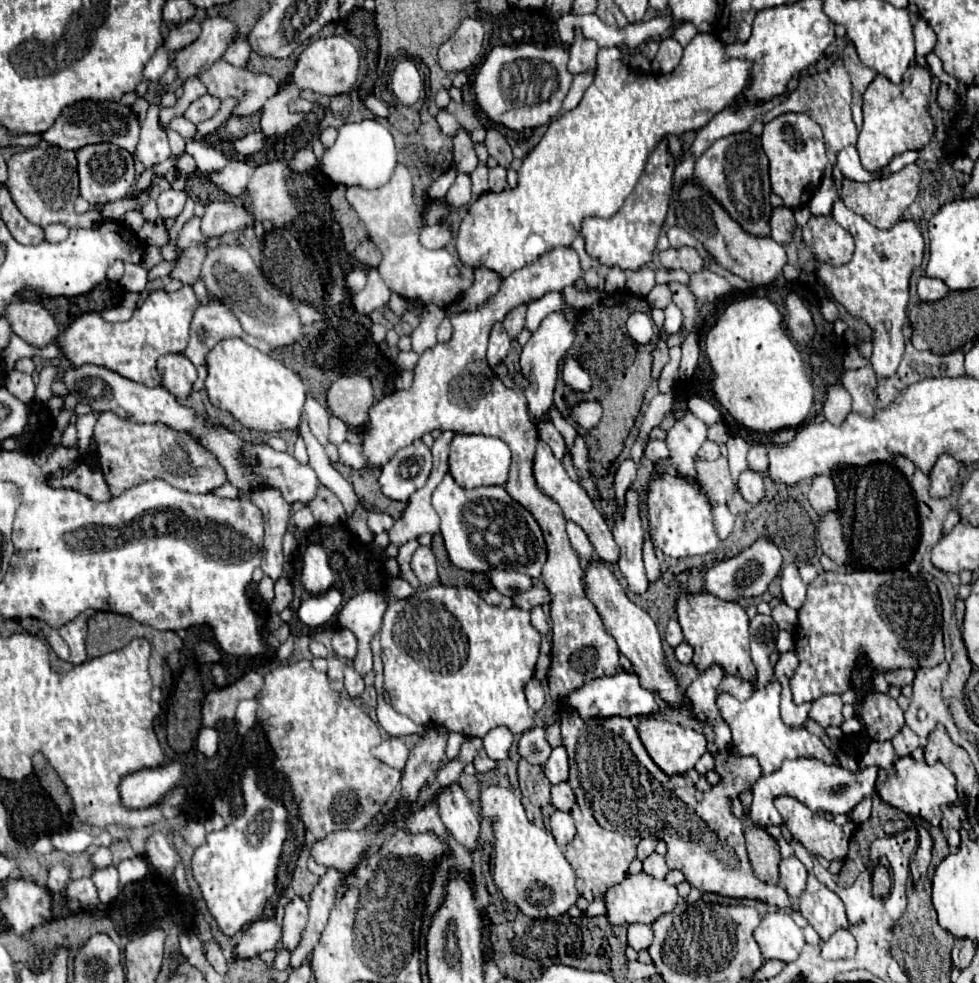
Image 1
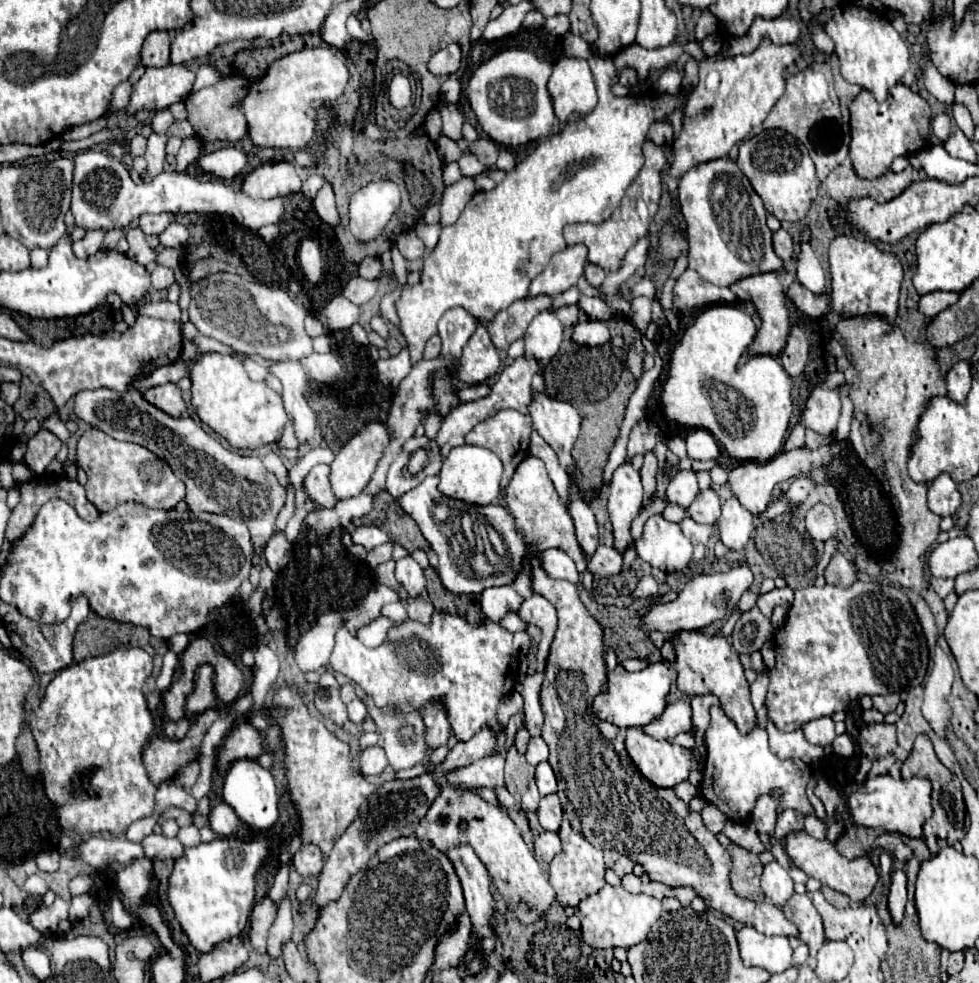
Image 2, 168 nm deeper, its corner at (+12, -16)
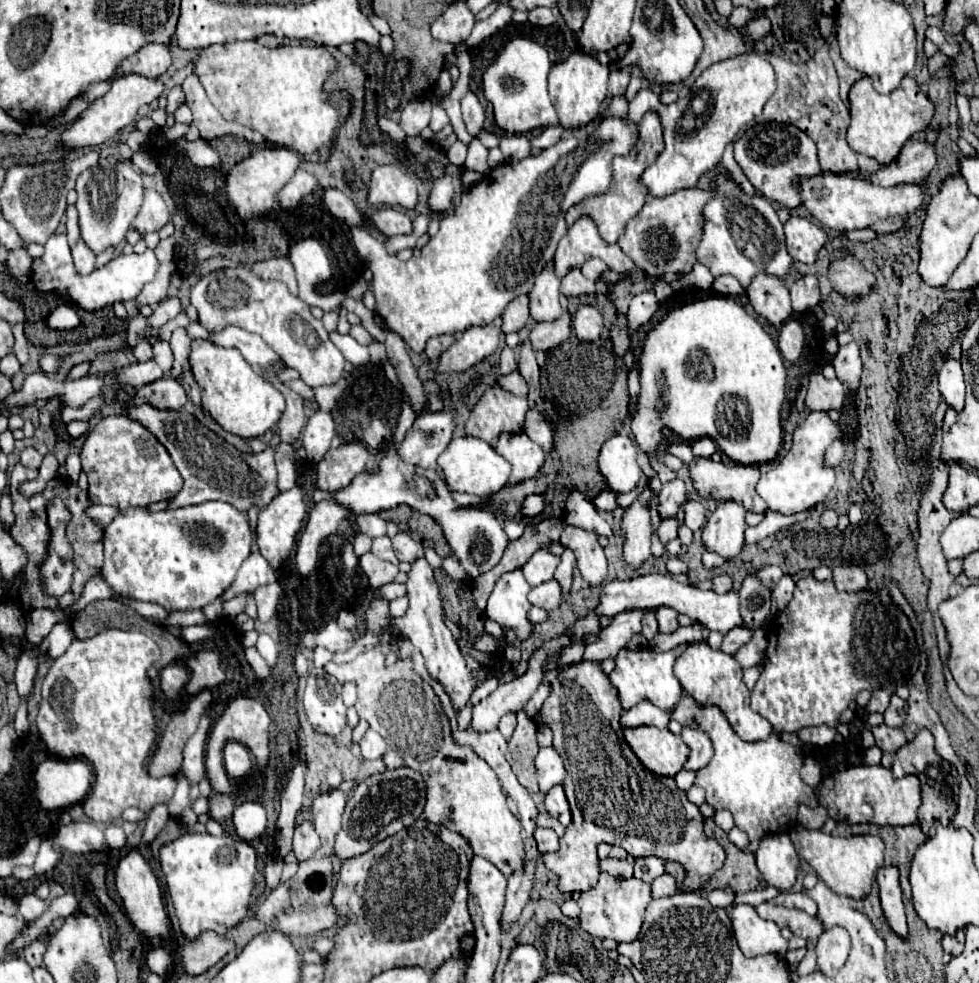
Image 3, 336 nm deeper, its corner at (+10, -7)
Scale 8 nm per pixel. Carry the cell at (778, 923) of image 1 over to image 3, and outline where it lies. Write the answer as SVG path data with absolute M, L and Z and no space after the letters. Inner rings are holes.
M737 905L729 911L733 923L733 935L745 957L757 957L775 953L779 959L785 957L789 941L781 935L781 927L757 917L755 907Z

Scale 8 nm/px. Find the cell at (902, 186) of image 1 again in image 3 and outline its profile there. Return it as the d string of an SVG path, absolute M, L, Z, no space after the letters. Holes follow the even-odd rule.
M909 139L909 143L905 143L905 147L901 149L899 157L893 163L883 165L873 175L855 173L855 177L881 185L881 187L893 187L893 185L901 185L901 183L923 181L933 167L935 167L933 145L917 141L917 139Z

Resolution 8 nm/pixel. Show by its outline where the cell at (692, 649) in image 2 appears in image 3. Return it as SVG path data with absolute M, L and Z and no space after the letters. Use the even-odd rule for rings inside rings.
M707 641L691 643L675 663L675 677L679 679L685 693L695 697L697 701L701 701L705 705L719 705L721 711L725 713L725 717L729 719L731 727L737 731L737 735L741 739L757 741L757 739L765 739L765 735L769 735L773 731L771 723L767 719L763 719L759 713L751 711L751 707L749 707L751 691L745 687L743 667L739 665L739 661L733 655L729 655L721 649L711 649Z

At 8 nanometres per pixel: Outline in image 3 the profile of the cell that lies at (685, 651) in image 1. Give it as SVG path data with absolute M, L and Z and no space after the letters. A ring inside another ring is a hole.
M659 607L657 609L657 621L659 621L659 631L661 633L673 633L677 627L679 627L679 621L677 621L677 611L669 609L669 607Z

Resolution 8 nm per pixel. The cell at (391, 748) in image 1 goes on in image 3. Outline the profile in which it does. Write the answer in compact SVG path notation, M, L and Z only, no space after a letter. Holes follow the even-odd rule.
M369 729L361 739L361 755L363 759L381 759L387 751L387 741L373 729Z

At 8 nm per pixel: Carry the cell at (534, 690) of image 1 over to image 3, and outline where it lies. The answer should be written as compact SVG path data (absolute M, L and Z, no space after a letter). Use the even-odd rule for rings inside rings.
M505 715L505 717L501 719L501 723L499 723L499 731L501 731L501 735L503 735L505 739L509 739L509 737L513 735L515 727L517 727L517 719L515 719L513 715Z

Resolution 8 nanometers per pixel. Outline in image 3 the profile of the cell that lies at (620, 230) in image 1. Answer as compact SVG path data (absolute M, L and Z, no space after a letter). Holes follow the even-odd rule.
M649 111L641 119L641 123L639 123L639 135L641 135L641 143L639 143L637 151L631 157L627 157L627 159L615 159L613 161L615 179L613 179L613 187L611 187L609 195L601 195L597 199L585 199L585 203L579 203L577 207L571 207L567 211L567 225L569 227L577 219L581 219L581 217L587 215L587 217L591 217L595 221L595 225L599 229L599 235L603 237L605 243L617 243L619 241L619 237L625 231L627 221L633 219L641 211L641 207L643 207L643 203L645 203L645 199L649 195L647 187L641 185L641 175L659 157L659 153L663 151L663 135L661 135L661 123L659 123L659 115L657 113Z

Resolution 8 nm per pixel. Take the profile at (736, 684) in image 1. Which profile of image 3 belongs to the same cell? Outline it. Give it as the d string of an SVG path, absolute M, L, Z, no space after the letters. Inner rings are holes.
M683 727L681 737L691 747L691 755L689 755L687 763L685 763L685 769L699 771L713 757L713 741L711 741L711 737L705 731L699 731L699 729L693 729L693 727Z

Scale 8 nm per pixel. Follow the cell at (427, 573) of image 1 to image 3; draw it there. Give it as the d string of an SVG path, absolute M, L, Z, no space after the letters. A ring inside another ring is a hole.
M399 531L391 541L393 541L393 549L395 549L395 555L399 561L415 563L421 557L421 545L415 543L409 535Z

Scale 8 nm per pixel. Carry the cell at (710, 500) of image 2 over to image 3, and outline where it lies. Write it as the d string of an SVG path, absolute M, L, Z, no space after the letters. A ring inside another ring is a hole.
M689 501L687 507L685 507L685 521L683 523L691 531L699 531L705 525L705 519L707 519L705 513L707 513L707 509L705 509L705 505L701 501Z

